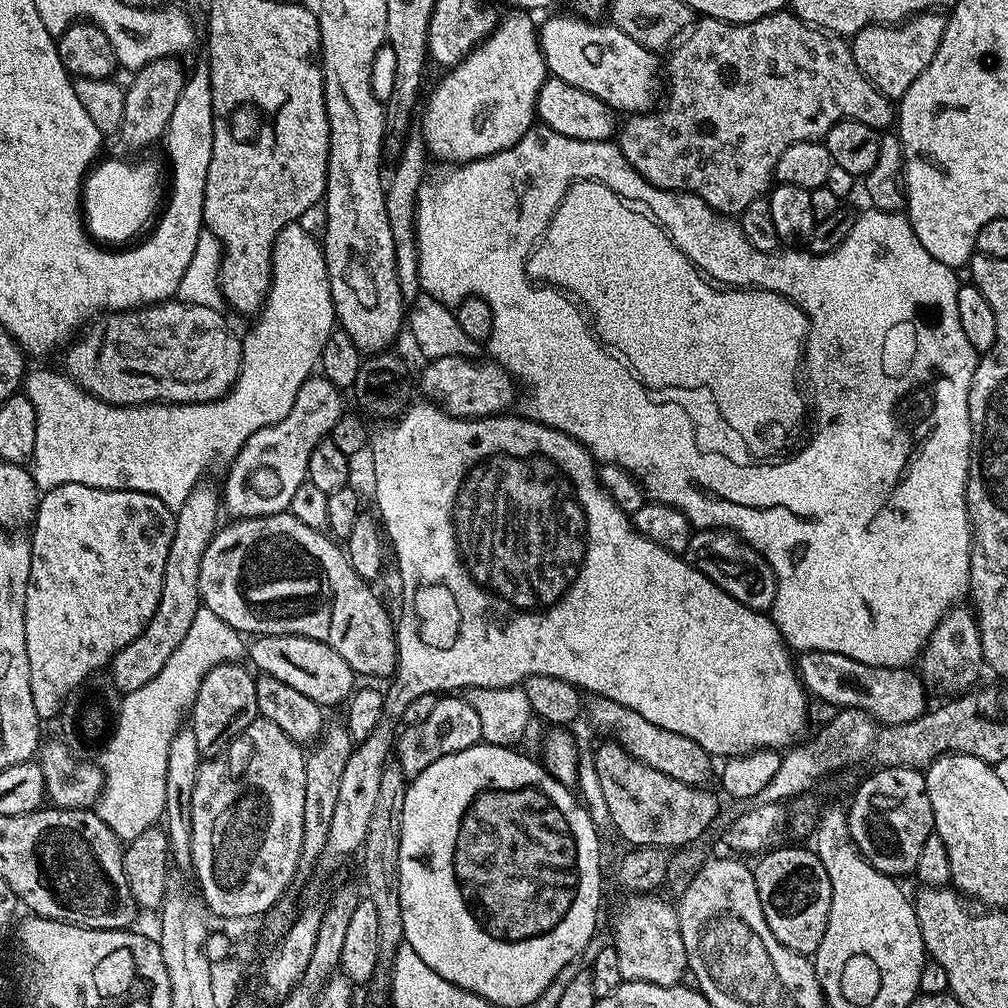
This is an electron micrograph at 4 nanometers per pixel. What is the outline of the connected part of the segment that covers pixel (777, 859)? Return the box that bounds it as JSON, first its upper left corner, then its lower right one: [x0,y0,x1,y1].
[754,846,832,957]

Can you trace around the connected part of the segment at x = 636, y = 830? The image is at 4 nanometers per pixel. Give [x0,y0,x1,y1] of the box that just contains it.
[594,743,720,850]

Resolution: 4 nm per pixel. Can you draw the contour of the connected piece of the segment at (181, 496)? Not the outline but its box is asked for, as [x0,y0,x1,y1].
[22,222,337,510]

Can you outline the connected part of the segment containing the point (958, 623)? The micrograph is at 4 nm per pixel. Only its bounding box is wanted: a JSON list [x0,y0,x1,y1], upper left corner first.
[919,606,985,694]

